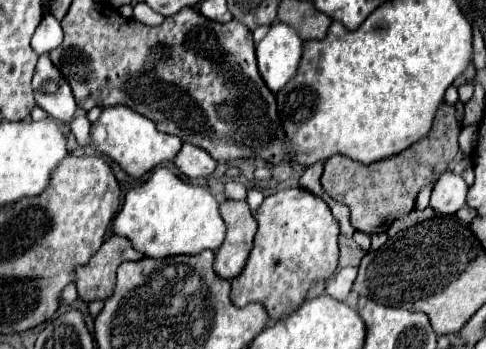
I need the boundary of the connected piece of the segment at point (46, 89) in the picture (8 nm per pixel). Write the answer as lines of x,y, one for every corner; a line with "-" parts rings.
42,55
36,65
36,73
32,78
34,99
38,107
42,107
52,119
60,123
70,123
76,111
76,101
70,91
66,79
52,67
48,55

